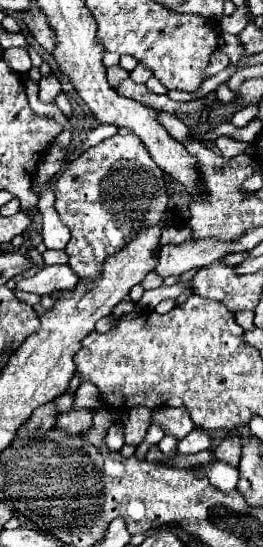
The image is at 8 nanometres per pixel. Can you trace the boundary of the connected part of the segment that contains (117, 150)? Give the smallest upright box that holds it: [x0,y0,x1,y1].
[55,132,171,278]

